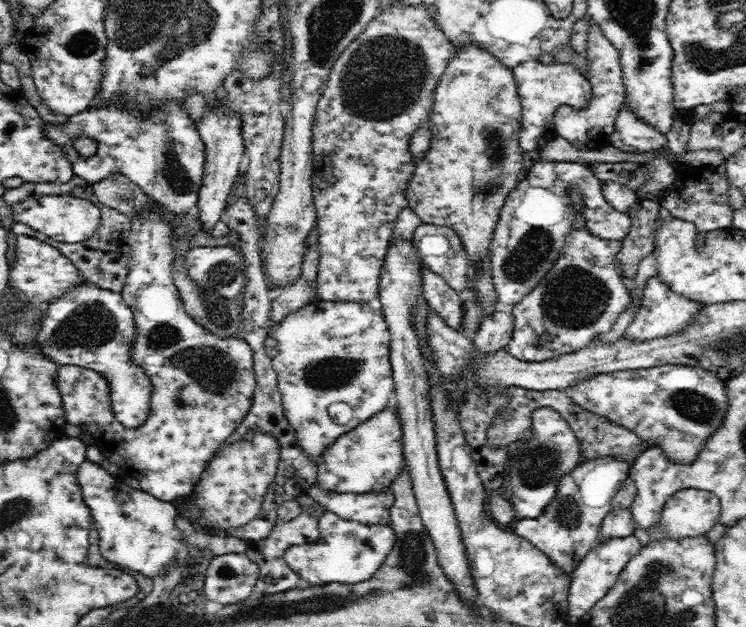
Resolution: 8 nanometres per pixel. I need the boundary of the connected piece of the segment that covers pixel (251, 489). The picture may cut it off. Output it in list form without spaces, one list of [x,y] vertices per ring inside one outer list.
[[[257,433],[247,435],[238,443],[228,446],[224,451],[218,452],[205,467],[198,482],[194,486],[194,504],[203,511],[203,516],[214,527],[218,534],[228,535],[225,530],[230,527],[241,527],[247,525],[252,519],[258,518],[262,512],[264,496],[268,487],[273,483],[273,478],[277,473],[280,456],[280,445],[270,435]]]

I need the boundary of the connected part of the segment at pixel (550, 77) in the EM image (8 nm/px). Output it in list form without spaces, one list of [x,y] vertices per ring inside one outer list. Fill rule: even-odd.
[[[526,60],[512,68],[518,96],[521,100],[521,129],[519,145],[523,150],[541,150],[558,137],[554,116],[562,105],[583,109],[593,96],[592,83],[576,67],[566,62],[544,64],[538,60]]]

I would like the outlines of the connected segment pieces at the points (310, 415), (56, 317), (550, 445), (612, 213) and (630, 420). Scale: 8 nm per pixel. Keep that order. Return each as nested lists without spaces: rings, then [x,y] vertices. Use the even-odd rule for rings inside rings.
[[[316,298],[277,322],[269,336],[277,340],[279,348],[279,354],[273,358],[272,367],[277,373],[277,388],[281,393],[284,415],[290,426],[294,427],[298,445],[314,462],[318,463],[322,454],[328,451],[341,435],[351,432],[352,428],[384,411],[394,402],[390,331],[383,311],[374,310],[366,302],[335,303]],[[339,402],[348,404],[353,411],[347,424],[337,424],[328,414],[328,407]]]
[[[94,283],[70,287],[58,299],[51,300],[41,316],[40,329],[31,342],[60,365],[76,365],[102,374],[108,380],[112,411],[126,428],[138,428],[149,416],[152,384],[131,357],[135,339],[134,313],[118,292],[103,290]]]
[[[541,407],[532,416],[532,438],[522,441],[518,454],[508,460],[512,504],[521,519],[539,518],[552,503],[562,476],[582,463],[582,446],[573,428],[556,410]]]
[[[539,160],[507,196],[489,244],[492,282],[494,283],[494,291],[498,295],[498,302],[494,306],[496,311],[510,312],[513,306],[518,304],[519,300],[522,300],[523,296],[530,294],[536,288],[536,284],[550,272],[550,268],[558,260],[558,256],[564,248],[566,235],[570,232],[571,220],[573,219],[568,190],[577,190],[581,194],[583,207],[579,214],[585,218],[586,230],[591,232],[594,237],[602,240],[623,240],[629,233],[631,227],[630,216],[628,216],[628,213],[612,208],[612,205],[606,201],[606,197],[602,194],[600,179],[593,174],[587,164]]]
[[[683,364],[594,374],[574,384],[568,394],[575,404],[628,428],[643,443],[649,444],[649,448],[660,448],[676,463],[697,459],[728,412],[726,382],[716,373]]]

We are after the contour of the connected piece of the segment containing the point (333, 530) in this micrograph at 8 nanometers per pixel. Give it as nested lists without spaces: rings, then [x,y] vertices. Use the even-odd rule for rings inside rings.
[[[329,511],[319,517],[318,532],[318,540],[311,541],[306,548],[284,552],[284,561],[305,585],[356,584],[368,580],[382,566],[396,540],[395,530],[390,524],[365,525],[344,520]]]

